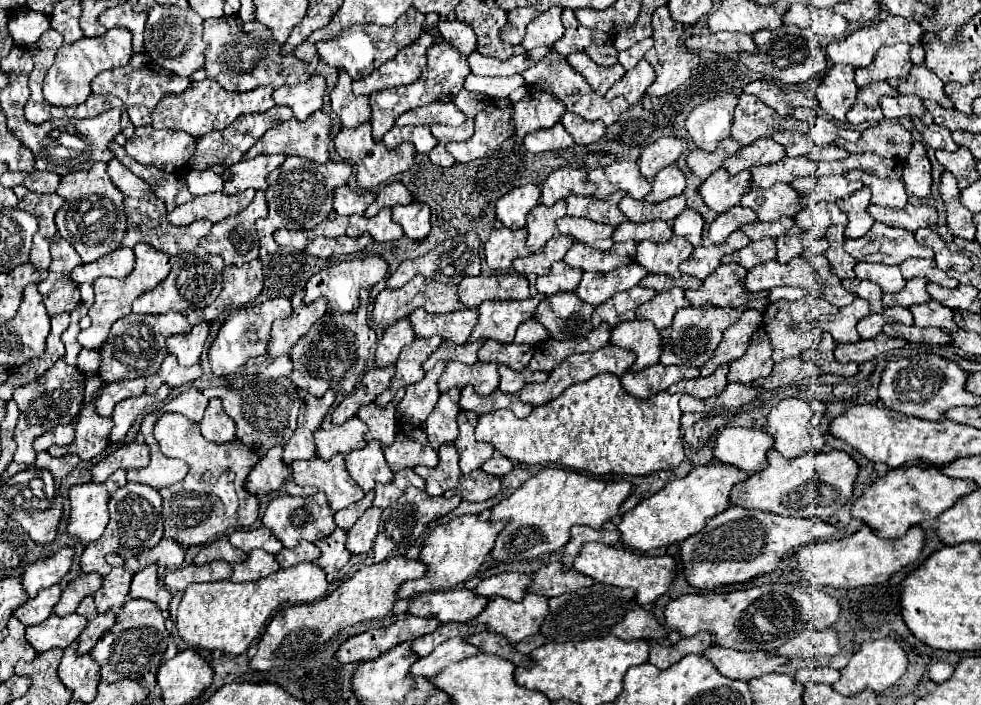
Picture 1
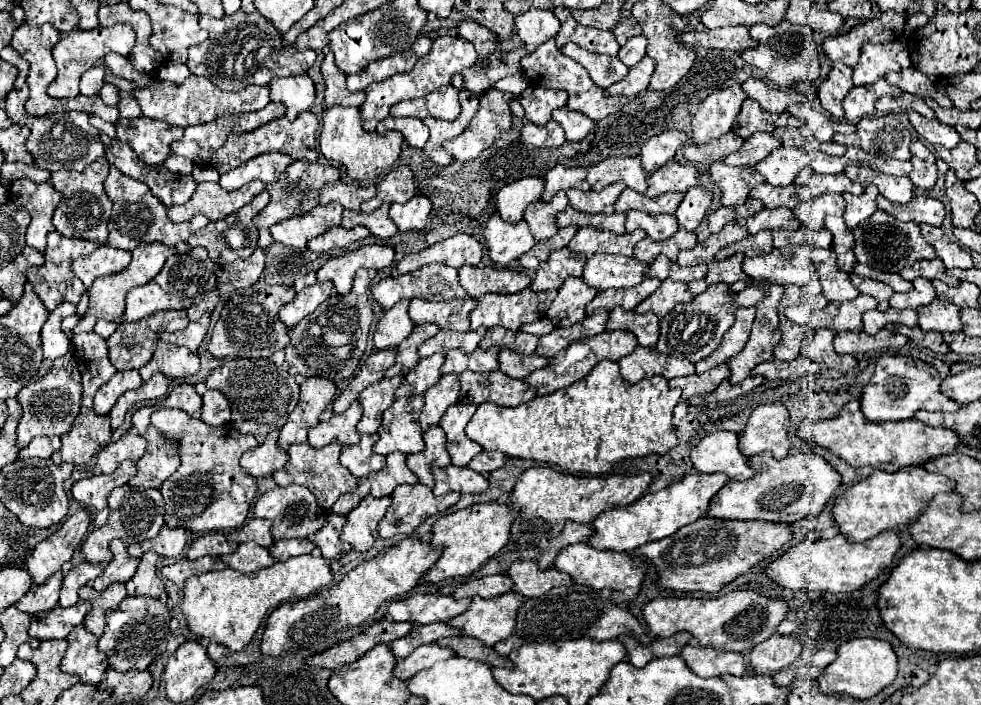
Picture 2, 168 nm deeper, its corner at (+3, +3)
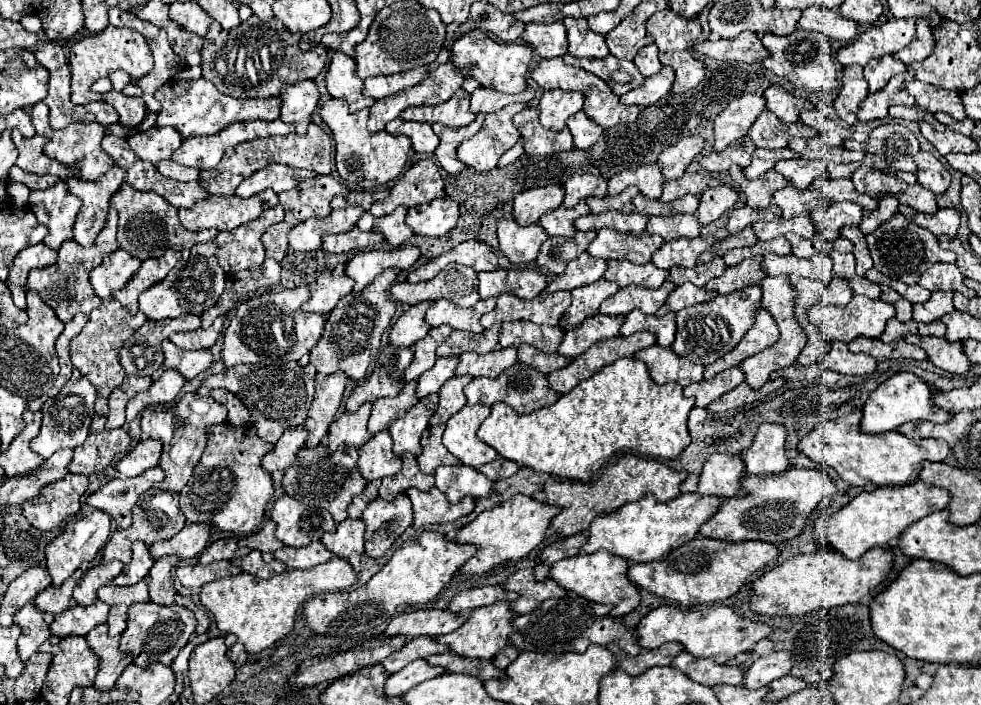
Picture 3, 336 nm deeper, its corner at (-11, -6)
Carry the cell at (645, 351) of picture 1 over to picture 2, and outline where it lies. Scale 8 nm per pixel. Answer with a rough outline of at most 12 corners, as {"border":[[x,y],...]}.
{"border":[[614,308],[606,330],[626,330],[644,348],[660,336],[652,312],[638,314]]}

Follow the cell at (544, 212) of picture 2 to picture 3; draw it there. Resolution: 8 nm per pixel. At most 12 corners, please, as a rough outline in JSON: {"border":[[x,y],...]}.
{"border":[[582,199],[574,209],[558,207],[540,217],[548,235],[574,237],[574,221],[588,215]]}

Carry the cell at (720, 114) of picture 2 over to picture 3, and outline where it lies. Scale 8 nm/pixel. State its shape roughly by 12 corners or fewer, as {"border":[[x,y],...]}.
{"border":[[762,95],[728,103],[714,121],[714,151],[744,137],[764,109]]}

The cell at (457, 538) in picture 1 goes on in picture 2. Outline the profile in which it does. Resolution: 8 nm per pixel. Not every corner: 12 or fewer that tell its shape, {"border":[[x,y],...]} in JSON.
{"border":[[504,502],[442,514],[432,526],[440,560],[424,582],[468,576],[510,536]]}

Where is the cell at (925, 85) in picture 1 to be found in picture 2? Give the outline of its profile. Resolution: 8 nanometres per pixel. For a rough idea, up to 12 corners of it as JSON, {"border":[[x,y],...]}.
{"border":[[916,68],[898,72],[898,88],[952,108],[940,80]]}

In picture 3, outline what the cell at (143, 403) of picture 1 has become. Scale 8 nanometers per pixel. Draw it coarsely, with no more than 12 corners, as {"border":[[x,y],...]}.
{"border":[[176,369],[126,405],[126,421],[132,421],[148,405],[172,403],[184,385]]}

